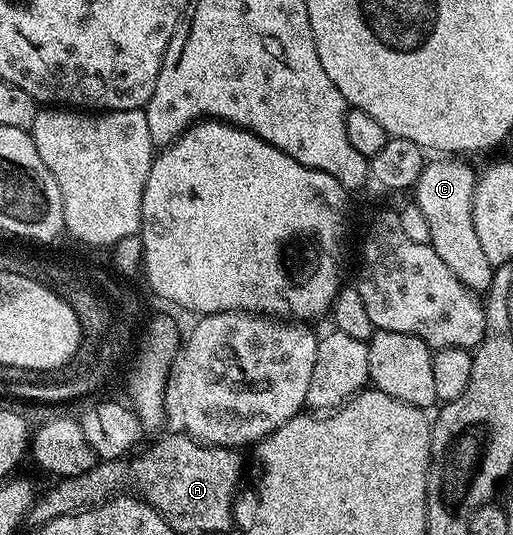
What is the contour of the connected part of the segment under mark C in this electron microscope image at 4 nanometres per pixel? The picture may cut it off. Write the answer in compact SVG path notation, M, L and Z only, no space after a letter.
M432 158L425 163L414 189L414 203L422 210L430 226L432 248L454 270L461 282L477 294L487 292L492 285L493 264L486 259L478 234L474 231L472 196L476 193L477 169L463 164L460 158Z

